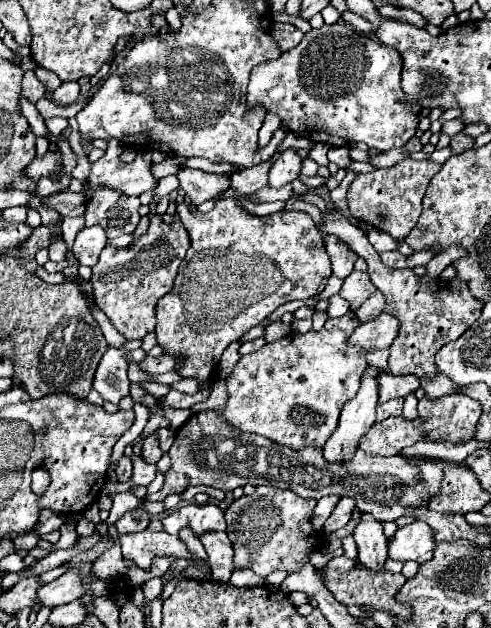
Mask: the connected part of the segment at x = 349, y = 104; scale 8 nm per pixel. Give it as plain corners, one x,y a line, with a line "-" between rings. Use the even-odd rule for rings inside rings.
337,21
333,25
323,25
321,29
311,29
303,41
291,51
281,53
277,59
259,63
251,71
251,81
247,89
247,109
263,107
267,113
279,115
281,123
295,135
313,137
315,143
329,143
331,147
341,147
349,143
363,141
379,151
389,151
391,147
405,145
417,129
419,107
405,107
401,91
401,59
393,47
379,43
363,33
357,33
347,23

